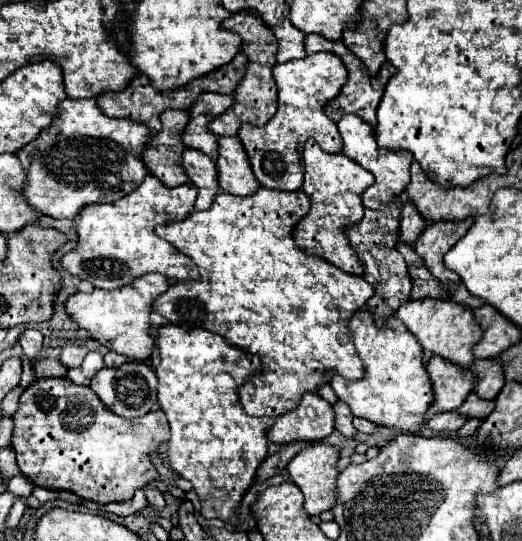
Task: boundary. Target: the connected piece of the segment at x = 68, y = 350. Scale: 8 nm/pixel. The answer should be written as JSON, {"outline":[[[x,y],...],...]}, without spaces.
{"outline":[[[66,344],[62,348],[62,356],[60,356],[60,362],[66,366],[66,368],[76,368],[82,364],[84,356],[88,354],[88,348],[86,346],[78,346],[78,344]]]}

